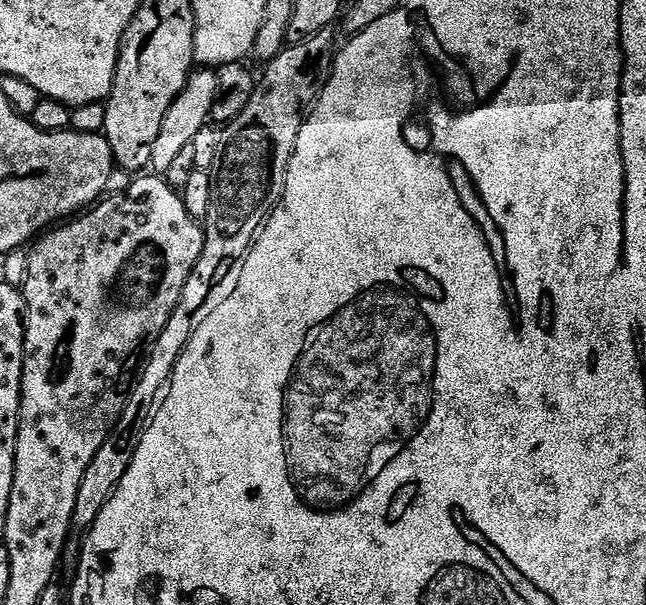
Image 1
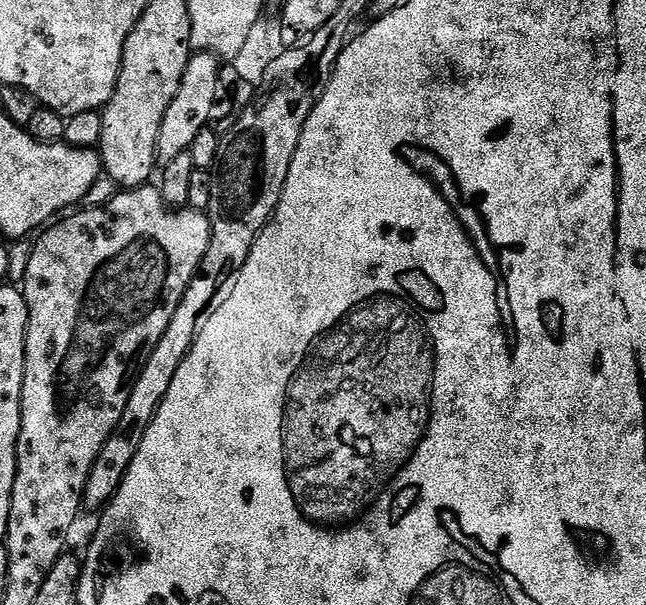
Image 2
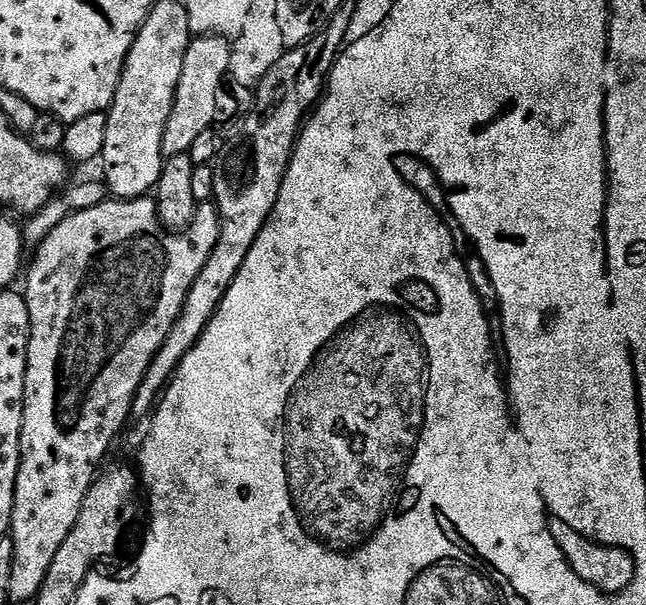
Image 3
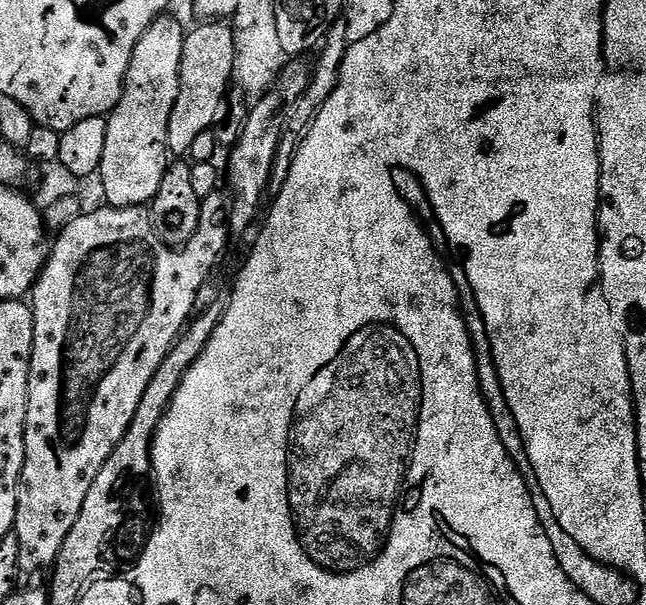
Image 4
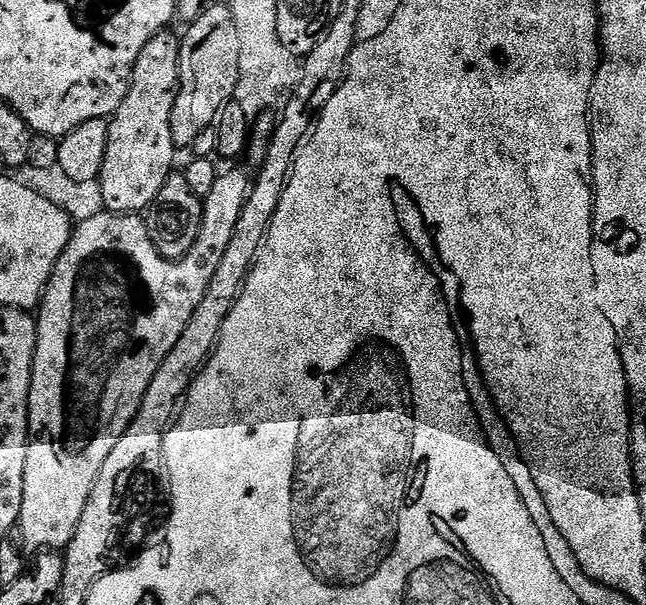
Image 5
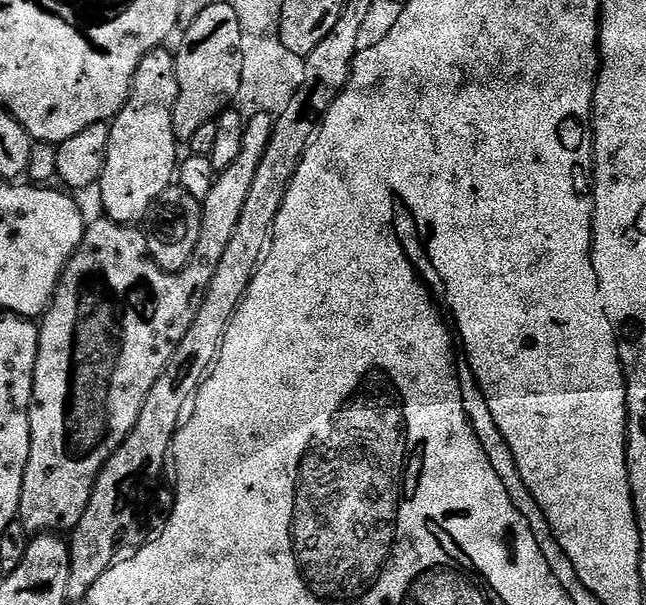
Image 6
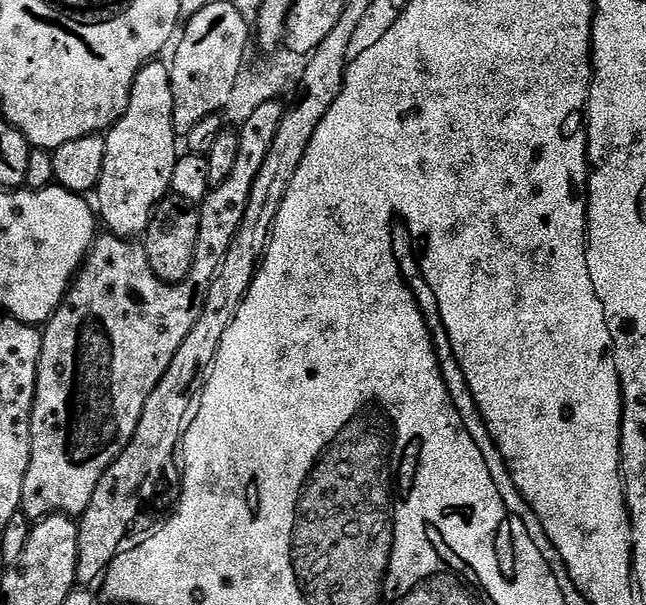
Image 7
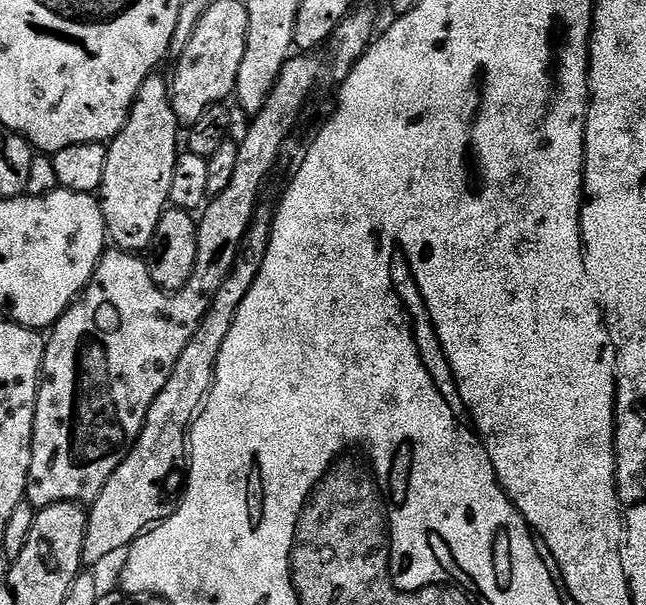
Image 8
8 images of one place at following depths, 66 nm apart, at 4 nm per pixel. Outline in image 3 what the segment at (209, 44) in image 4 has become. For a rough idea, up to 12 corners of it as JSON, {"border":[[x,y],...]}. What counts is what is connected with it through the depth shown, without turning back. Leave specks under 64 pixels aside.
{"border":[[196,36],[162,138],[165,157],[191,153],[214,125],[233,45]]}

